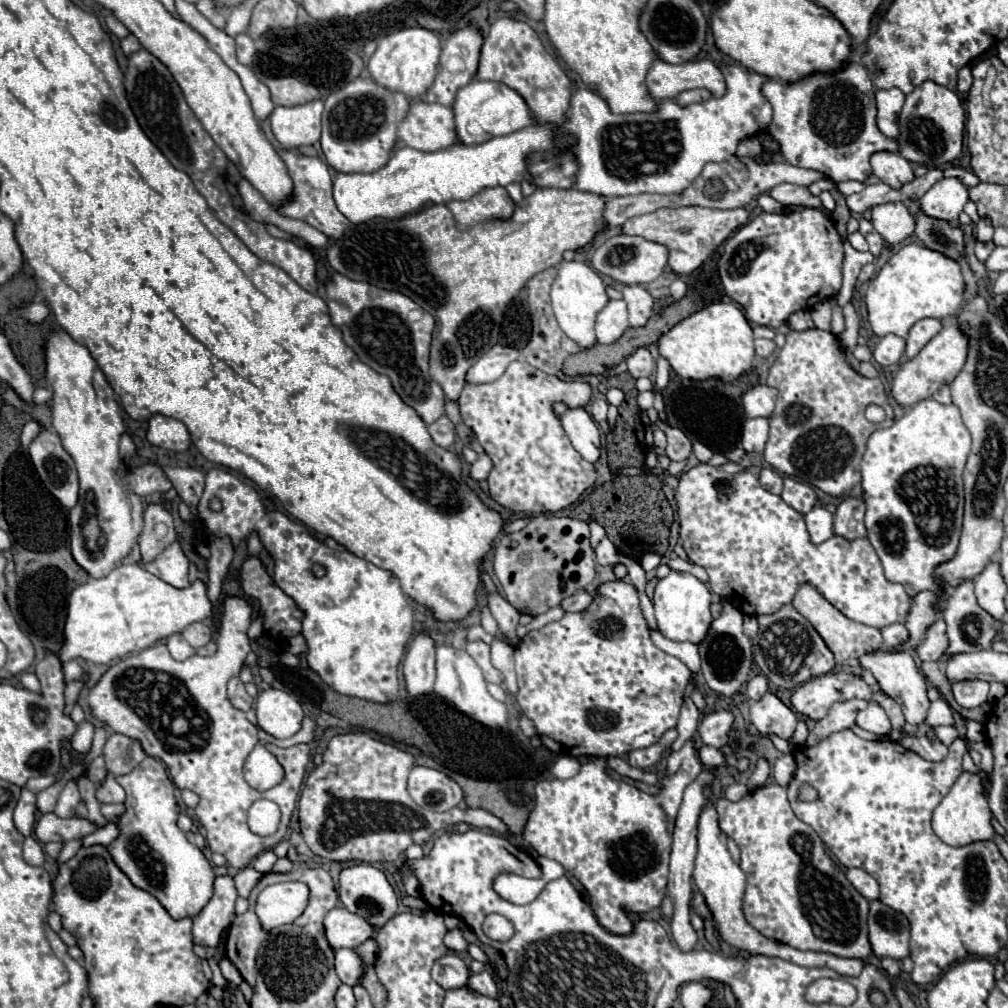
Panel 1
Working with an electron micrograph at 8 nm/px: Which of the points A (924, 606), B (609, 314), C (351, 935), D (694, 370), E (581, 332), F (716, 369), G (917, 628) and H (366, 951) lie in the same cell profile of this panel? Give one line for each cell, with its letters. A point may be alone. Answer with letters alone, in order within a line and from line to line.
A G
B
C
D F
E
H

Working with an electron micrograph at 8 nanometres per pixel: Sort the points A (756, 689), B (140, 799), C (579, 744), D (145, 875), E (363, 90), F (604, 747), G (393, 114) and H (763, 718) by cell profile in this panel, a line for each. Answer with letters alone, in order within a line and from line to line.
A
B D
C F
E G
H

